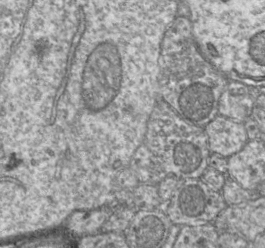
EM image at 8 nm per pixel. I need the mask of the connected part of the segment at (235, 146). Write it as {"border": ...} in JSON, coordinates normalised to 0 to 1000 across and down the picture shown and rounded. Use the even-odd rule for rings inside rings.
{"border":[[[830,460],[770,520],[792,613],[849,637],[902,613],[940,565],[921,492],[891,492]]]}

